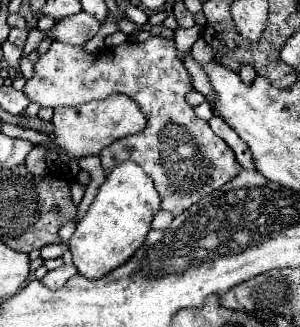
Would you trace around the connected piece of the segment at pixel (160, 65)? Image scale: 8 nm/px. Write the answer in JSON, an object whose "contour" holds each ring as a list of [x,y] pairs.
{"contour":[[[152,37],[144,43],[138,45],[118,45],[106,51],[98,51],[94,55],[86,55],[82,47],[66,45],[60,41],[54,41],[50,49],[44,53],[44,59],[38,59],[34,65],[34,75],[26,81],[24,85],[24,95],[38,103],[40,107],[58,107],[58,105],[80,105],[86,101],[96,101],[96,99],[106,99],[112,93],[124,93],[130,95],[140,111],[146,115],[146,127],[140,133],[122,137],[114,141],[112,145],[104,147],[100,153],[104,175],[108,175],[118,163],[122,161],[134,161],[138,163],[148,177],[152,177],[156,191],[162,197],[162,209],[170,211],[172,215],[184,213],[192,203],[200,201],[202,197],[210,195],[214,189],[222,187],[230,179],[234,179],[242,167],[234,157],[234,151],[210,129],[206,121],[200,121],[194,115],[192,105],[186,103],[186,93],[192,91],[192,77],[188,75],[186,67],[176,59],[176,45],[174,39],[162,39],[162,37]]]}

